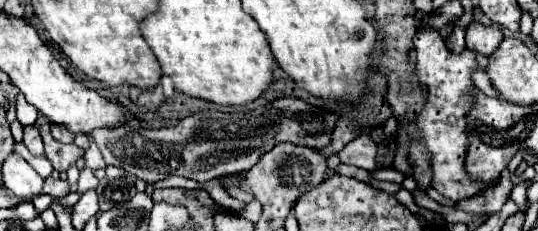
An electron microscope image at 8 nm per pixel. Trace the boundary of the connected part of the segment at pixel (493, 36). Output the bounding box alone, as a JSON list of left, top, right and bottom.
[466,23,504,55]

